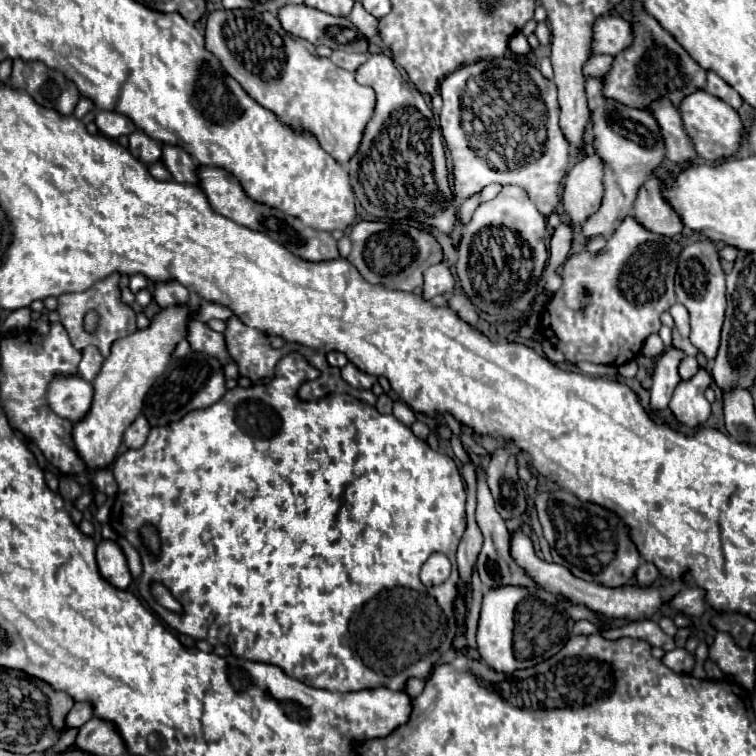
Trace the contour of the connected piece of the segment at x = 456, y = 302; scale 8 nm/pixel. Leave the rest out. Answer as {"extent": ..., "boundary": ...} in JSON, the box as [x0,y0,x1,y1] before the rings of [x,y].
{"extent":[449,294,477,326],"boundary":[[[453,294],[451,298],[449,298],[449,308],[451,310],[455,310],[465,322],[469,322],[471,326],[475,326],[477,324],[477,310],[475,310],[475,306],[473,306],[473,302],[465,296],[465,294]]]}

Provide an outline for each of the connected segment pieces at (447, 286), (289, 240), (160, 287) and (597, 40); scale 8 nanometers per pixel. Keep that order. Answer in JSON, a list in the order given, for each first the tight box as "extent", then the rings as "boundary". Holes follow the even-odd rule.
[{"extent":[423,264,455,300],"boundary":[[[435,264],[435,266],[429,266],[423,274],[423,296],[427,300],[431,300],[433,296],[437,294],[445,294],[445,292],[451,292],[455,286],[455,280],[453,280],[453,274],[449,272],[447,266],[443,264]]]},{"extent":[197,166,339,262],"boundary":[[[199,166],[197,174],[199,174],[201,186],[207,194],[207,200],[215,208],[217,214],[221,214],[225,218],[231,218],[233,222],[237,222],[241,226],[247,226],[251,230],[259,230],[259,232],[271,236],[275,242],[283,244],[287,250],[291,250],[295,256],[299,256],[303,260],[321,262],[321,260],[339,258],[337,240],[329,232],[319,232],[315,228],[309,228],[299,218],[289,216],[289,214],[285,214],[285,212],[281,212],[273,206],[267,206],[267,204],[261,204],[261,202],[249,198],[245,194],[243,186],[239,184],[239,180],[231,172],[223,170],[223,168],[213,168],[213,166]],[[323,248],[325,248],[325,252],[323,252]]]},{"extent":[155,282,189,308],"boundary":[[[173,282],[167,284],[157,284],[155,286],[155,302],[159,304],[159,308],[171,308],[171,306],[185,306],[189,302],[189,292],[185,286]]]},{"extent":[591,16,629,56],"boundary":[[[599,16],[593,24],[591,50],[595,54],[615,56],[629,44],[629,22],[621,16]]]}]

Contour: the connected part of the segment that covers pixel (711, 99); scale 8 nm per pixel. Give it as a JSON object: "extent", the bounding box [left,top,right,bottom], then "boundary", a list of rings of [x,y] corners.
{"extent":[681,92,745,162],"boundary":[[[693,92],[693,96],[687,96],[681,102],[681,118],[683,118],[683,126],[687,130],[687,134],[691,136],[695,150],[701,158],[709,160],[709,162],[719,162],[723,158],[729,158],[733,154],[737,154],[737,150],[741,148],[743,142],[743,132],[745,126],[739,118],[739,114],[729,108],[729,104],[725,104],[723,100],[717,100],[715,96],[709,96],[707,92]]]}

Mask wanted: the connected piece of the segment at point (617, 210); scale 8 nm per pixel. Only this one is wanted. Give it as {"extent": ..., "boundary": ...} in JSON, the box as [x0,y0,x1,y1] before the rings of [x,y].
{"extent":[583,80,665,238],"boundary":[[[587,80],[587,100],[593,116],[593,134],[595,134],[595,148],[605,162],[605,196],[601,208],[587,218],[583,224],[583,234],[591,236],[605,236],[609,238],[621,220],[629,216],[633,202],[637,198],[637,190],[641,184],[655,172],[655,168],[665,160],[665,142],[661,136],[661,128],[653,114],[623,106],[615,100],[607,100],[601,94],[601,80]]]}

